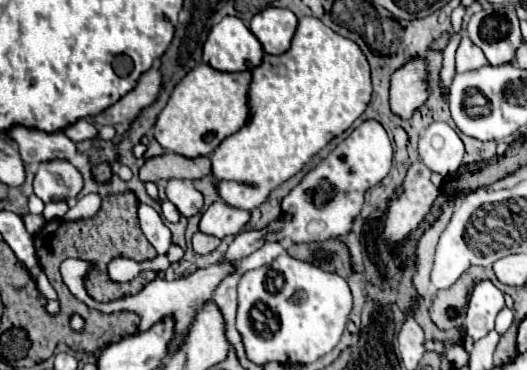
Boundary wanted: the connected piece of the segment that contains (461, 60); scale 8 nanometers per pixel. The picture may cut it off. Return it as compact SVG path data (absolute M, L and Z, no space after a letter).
M462 35L462 43L456 51L456 71L476 71L480 67L486 67L488 59L484 57L484 53L468 39L468 35Z

